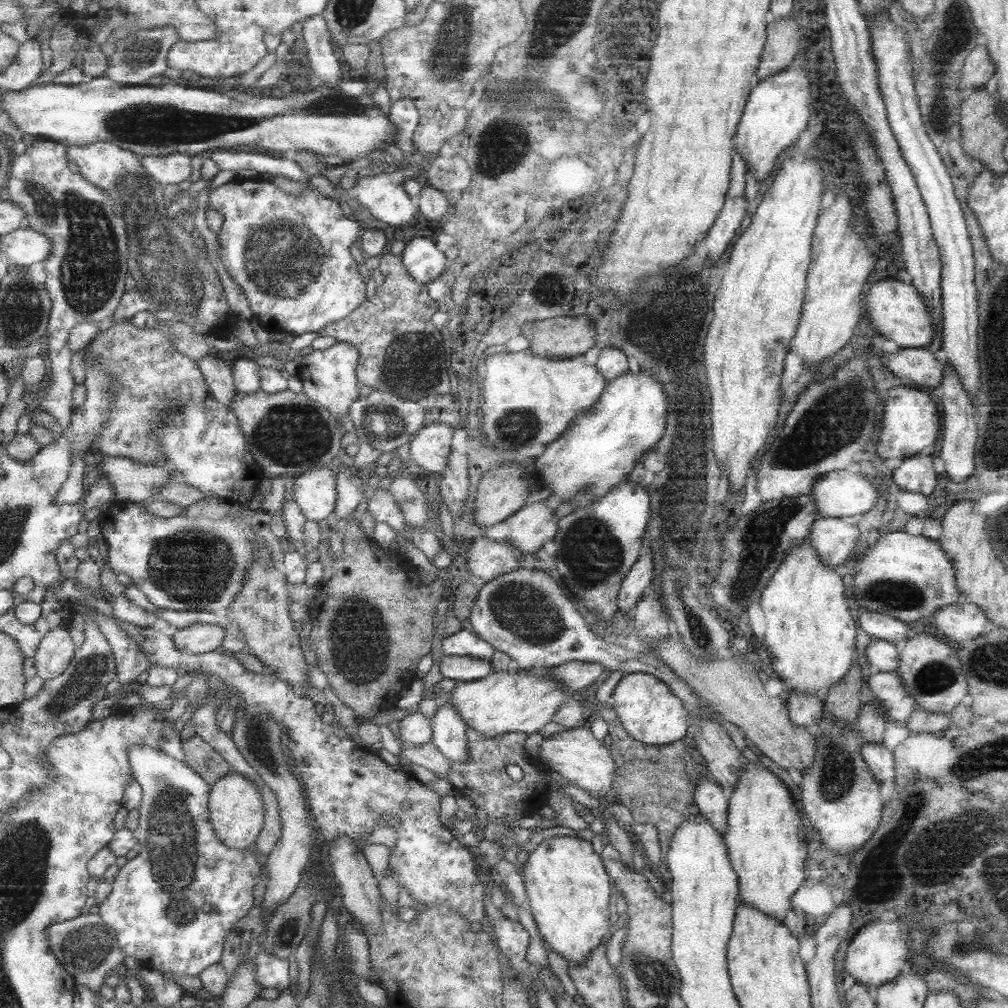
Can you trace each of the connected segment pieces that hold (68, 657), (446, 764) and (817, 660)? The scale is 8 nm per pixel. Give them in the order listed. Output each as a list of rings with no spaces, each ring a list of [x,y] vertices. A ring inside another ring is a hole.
[[[61,626],[52,630],[37,652],[36,666],[39,676],[46,681],[62,676],[73,663],[78,649],[68,627]]]
[[[433,742],[422,746],[406,745],[401,755],[407,768],[415,764],[428,769],[438,778],[448,779],[450,777],[452,762]]]
[[[799,544],[789,550],[762,592],[760,608],[764,610],[764,618],[768,622],[764,644],[771,656],[773,671],[789,688],[787,709],[790,720],[798,727],[819,724],[823,718],[823,700],[827,691],[848,674],[856,657],[856,622],[848,607],[850,601],[844,594],[844,585],[838,570],[826,567],[808,544],[804,548]]]

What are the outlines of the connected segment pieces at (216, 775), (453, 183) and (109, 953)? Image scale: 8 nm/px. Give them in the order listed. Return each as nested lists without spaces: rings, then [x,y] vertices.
[[[198,734],[187,738],[183,743],[188,765],[201,776],[206,778],[213,786],[218,784],[224,776],[232,773],[231,765],[227,759],[219,754],[203,736]]]
[[[458,154],[451,158],[438,156],[428,170],[428,184],[451,196],[457,197],[470,186],[470,163]]]
[[[100,912],[86,913],[74,920],[67,920],[49,928],[53,951],[61,958],[65,967],[75,976],[79,984],[100,992],[106,984],[111,970],[126,960],[127,954],[117,939],[117,932],[106,924]]]

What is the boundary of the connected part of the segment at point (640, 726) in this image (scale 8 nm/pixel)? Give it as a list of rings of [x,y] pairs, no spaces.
[[[643,672],[624,674],[610,700],[621,725],[638,742],[660,746],[689,738],[686,729],[690,714],[685,704],[658,677]]]

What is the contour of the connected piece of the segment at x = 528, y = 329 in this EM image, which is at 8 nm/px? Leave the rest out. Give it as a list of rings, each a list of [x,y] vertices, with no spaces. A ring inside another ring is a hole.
[[[558,316],[547,320],[536,320],[522,326],[522,335],[530,342],[530,352],[542,358],[566,359],[584,354],[596,344],[594,324],[586,316]]]

